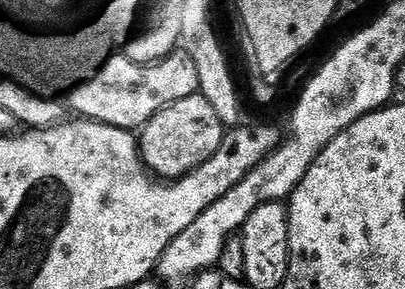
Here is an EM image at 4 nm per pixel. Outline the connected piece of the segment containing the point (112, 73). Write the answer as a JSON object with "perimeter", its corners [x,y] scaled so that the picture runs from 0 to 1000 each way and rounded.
{"perimeter":[[[306,190],[274,194],[247,249],[170,318],[173,363],[195,408],[289,446],[348,453],[388,391],[491,332],[494,260],[484,260],[479,221],[464,204],[430,208],[363,228],[326,218]]]}

